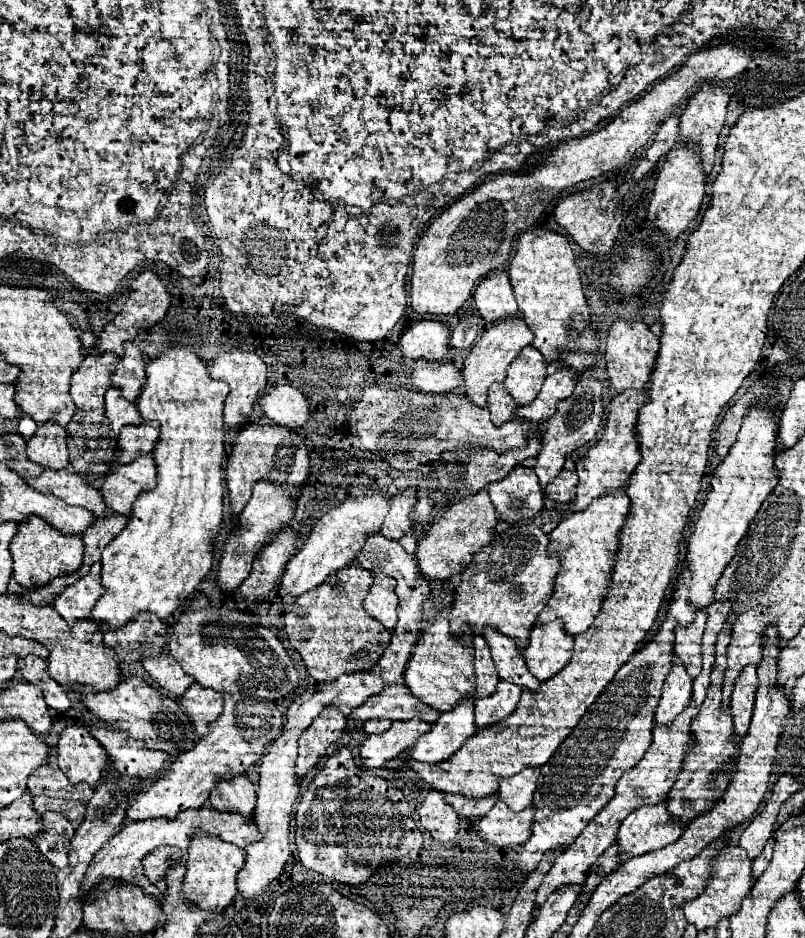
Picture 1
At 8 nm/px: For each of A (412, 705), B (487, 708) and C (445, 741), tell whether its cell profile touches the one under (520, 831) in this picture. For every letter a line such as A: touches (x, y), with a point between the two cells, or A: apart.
A: apart
B: apart
C: apart

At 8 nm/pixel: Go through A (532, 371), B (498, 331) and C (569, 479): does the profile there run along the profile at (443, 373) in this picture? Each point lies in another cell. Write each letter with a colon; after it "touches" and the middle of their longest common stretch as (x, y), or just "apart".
A: apart
B: touches (461, 377)
C: apart

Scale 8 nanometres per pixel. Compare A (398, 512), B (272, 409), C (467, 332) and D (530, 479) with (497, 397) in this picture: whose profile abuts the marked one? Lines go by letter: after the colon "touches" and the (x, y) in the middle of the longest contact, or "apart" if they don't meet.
A: apart
B: apart
C: apart
D: apart

